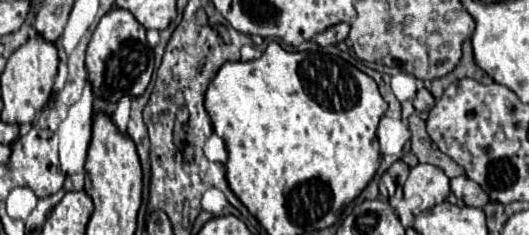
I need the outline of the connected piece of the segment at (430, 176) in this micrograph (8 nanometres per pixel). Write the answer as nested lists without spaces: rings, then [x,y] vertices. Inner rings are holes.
[[[420,163],[410,169],[410,175],[404,183],[404,197],[410,199],[412,195],[418,195],[422,199],[420,207],[414,209],[414,215],[442,203],[450,193],[448,177],[442,173],[442,169],[434,165]]]

